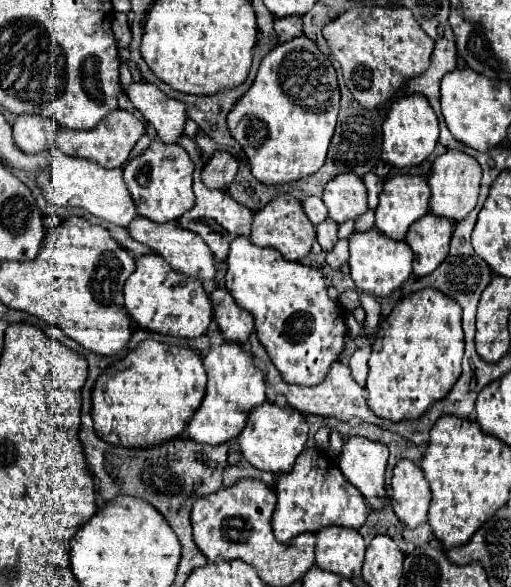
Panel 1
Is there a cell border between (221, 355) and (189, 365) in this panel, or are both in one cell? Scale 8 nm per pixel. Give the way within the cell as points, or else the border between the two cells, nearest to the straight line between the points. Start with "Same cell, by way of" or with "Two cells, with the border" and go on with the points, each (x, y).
Two cells, with the border (185, 435), (190, 416), (193, 416), (193, 413), (199, 408), (205, 396), (208, 377), (203, 365), (202, 356)

